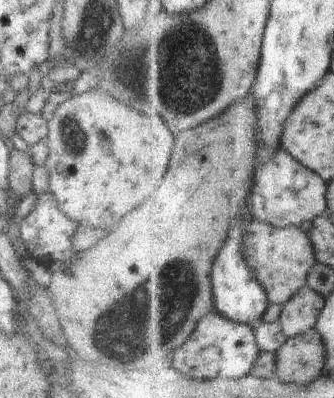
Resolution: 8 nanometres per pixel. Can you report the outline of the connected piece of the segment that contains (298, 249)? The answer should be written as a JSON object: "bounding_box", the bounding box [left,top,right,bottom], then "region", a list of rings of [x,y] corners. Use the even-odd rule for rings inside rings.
{"bounding_box":[245,219,318,306],"region":[[[254,219],[245,233],[245,258],[250,269],[269,294],[270,303],[282,306],[292,300],[308,284],[310,272],[318,263],[316,247],[309,231],[300,226],[279,228],[271,223]]]}

